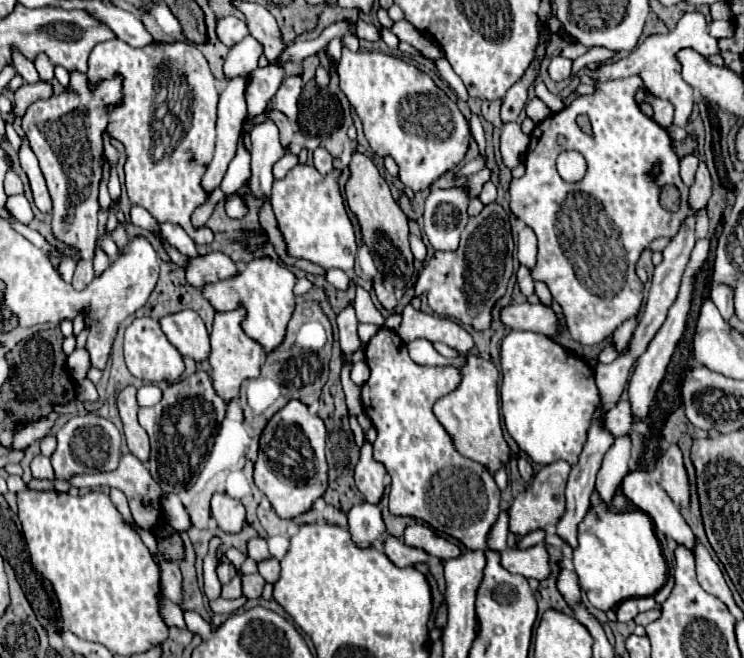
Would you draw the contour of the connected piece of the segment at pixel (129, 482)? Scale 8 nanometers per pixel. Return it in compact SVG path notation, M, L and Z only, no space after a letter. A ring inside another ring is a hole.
M131 452L129 454L123 454L121 460L119 460L119 466L113 470L113 472L101 472L101 474L75 474L73 478L53 478L51 480L55 490L57 492L67 492L71 486L77 486L77 488L83 488L83 486L111 486L111 488L119 488L121 492L125 492L127 500L129 500L129 508L131 508L131 514L133 514L133 520L147 528L147 530L155 530L157 524L159 524L159 518L161 518L161 506L159 506L159 500L161 500L161 488L157 486L157 482L151 478L149 470L141 464L141 460L137 460Z

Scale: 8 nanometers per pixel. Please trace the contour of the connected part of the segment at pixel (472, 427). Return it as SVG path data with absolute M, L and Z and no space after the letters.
M467 354L465 364L459 366L461 370L461 386L453 390L453 394L447 394L445 398L439 398L433 406L433 412L437 420L445 426L447 434L453 438L453 444L457 446L457 452L469 460L481 462L491 474L495 474L499 468L505 468L505 464L511 458L509 446L503 438L501 422L499 422L499 372L493 362L483 360L481 356Z

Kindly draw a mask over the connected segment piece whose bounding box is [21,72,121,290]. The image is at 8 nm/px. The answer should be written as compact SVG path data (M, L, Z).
M71 72L73 92L51 96L47 100L33 102L21 118L21 128L29 140L31 150L39 158L41 172L47 180L47 188L53 200L53 234L61 242L77 248L83 260L77 262L73 276L73 288L83 290L95 278L93 276L93 252L99 238L97 210L99 210L99 178L101 178L101 134L107 126L107 104L115 104L121 98L121 76L101 82L95 90L87 88L87 74Z

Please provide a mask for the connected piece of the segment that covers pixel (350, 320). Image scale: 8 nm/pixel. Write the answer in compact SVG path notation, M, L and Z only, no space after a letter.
M349 305L339 312L337 326L339 326L339 340L343 352L353 352L357 348L363 348L363 344L357 338L357 318L353 306Z

